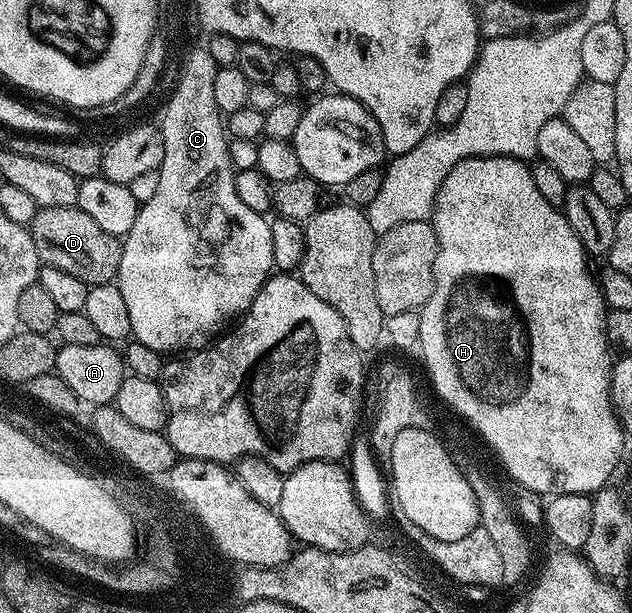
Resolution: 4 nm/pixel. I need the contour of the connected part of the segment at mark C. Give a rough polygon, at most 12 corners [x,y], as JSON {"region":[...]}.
{"region":[[207,50],[121,243],[134,342],[202,351],[275,267]]}

